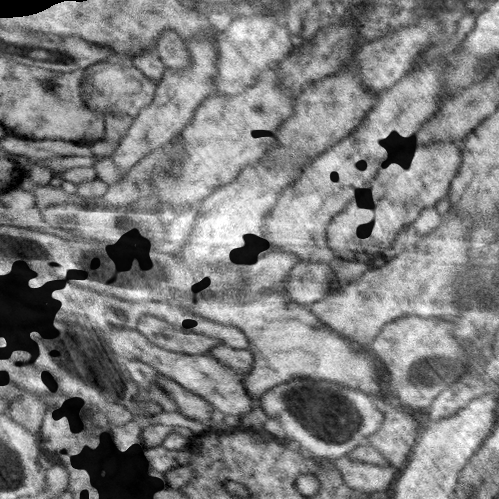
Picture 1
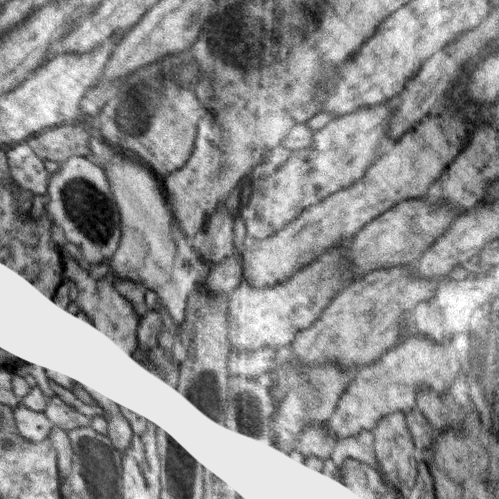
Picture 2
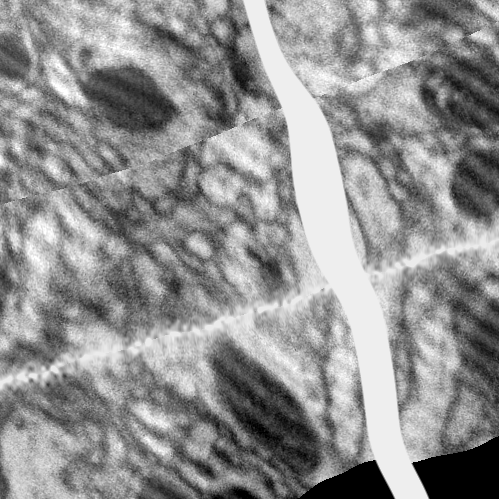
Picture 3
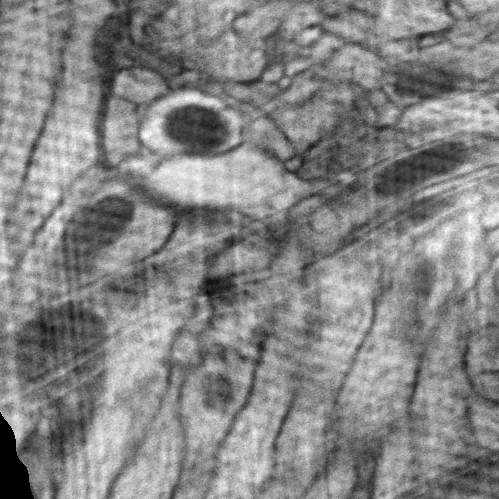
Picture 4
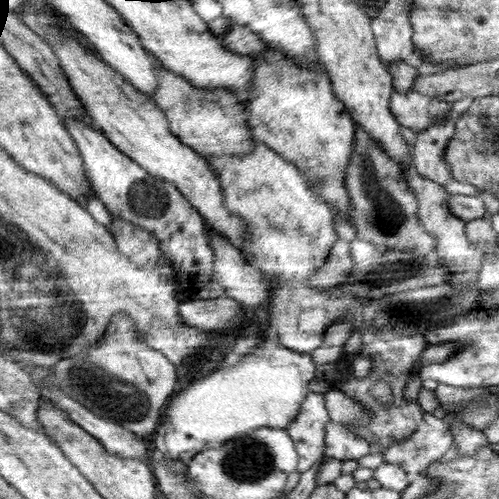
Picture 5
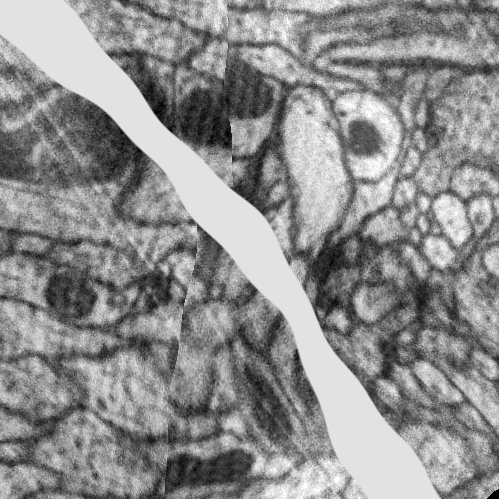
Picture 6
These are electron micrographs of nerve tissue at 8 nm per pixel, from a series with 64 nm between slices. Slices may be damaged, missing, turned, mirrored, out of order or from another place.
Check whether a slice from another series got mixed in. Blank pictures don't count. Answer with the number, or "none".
3

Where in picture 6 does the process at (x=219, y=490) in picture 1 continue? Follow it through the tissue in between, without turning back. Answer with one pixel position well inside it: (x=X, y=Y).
(x=478, y=117)

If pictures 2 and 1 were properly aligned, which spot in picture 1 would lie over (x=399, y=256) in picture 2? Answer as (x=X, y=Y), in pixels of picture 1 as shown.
(x=315, y=94)

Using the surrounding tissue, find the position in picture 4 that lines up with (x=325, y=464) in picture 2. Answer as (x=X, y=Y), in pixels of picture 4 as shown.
(x=498, y=252)

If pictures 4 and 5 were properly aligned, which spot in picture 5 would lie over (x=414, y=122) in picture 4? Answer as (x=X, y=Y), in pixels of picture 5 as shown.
(x=445, y=364)

